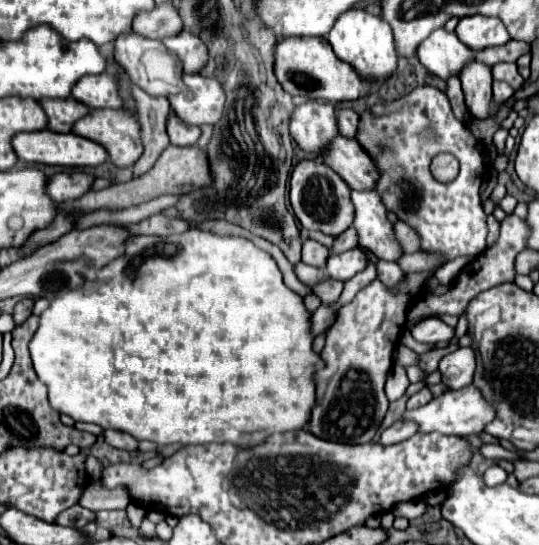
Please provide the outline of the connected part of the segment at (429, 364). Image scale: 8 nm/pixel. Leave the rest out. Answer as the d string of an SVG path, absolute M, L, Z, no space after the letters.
M450 344L450 346L446 346L446 348L436 348L436 350L432 350L432 352L428 352L428 354L422 354L420 356L420 366L422 366L422 370L424 372L434 372L436 368L438 368L438 362L446 356L446 352L454 352L458 348L458 344Z

